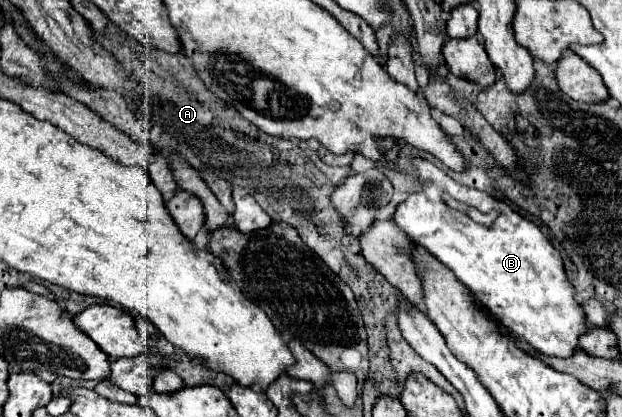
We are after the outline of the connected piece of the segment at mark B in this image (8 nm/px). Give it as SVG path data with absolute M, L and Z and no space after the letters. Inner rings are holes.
M416 158L414 166L424 182L420 182L422 188L418 192L412 192L398 206L394 214L396 226L448 266L512 334L526 340L536 352L558 358L572 356L580 348L578 338L588 330L588 320L582 306L576 302L576 290L566 276L560 252L550 244L542 230L516 214L506 202L456 184L432 162ZM444 192L482 212L496 210L498 218L494 226L486 228L476 224L464 212L448 208L440 198Z

